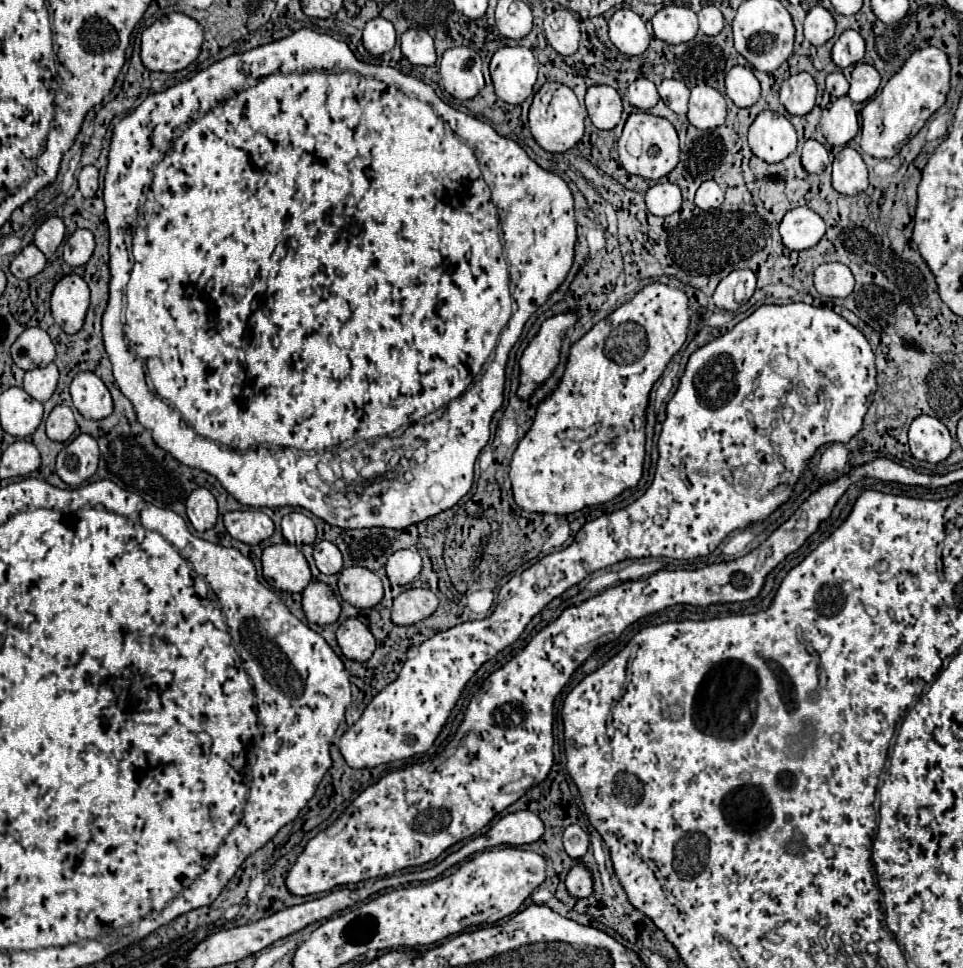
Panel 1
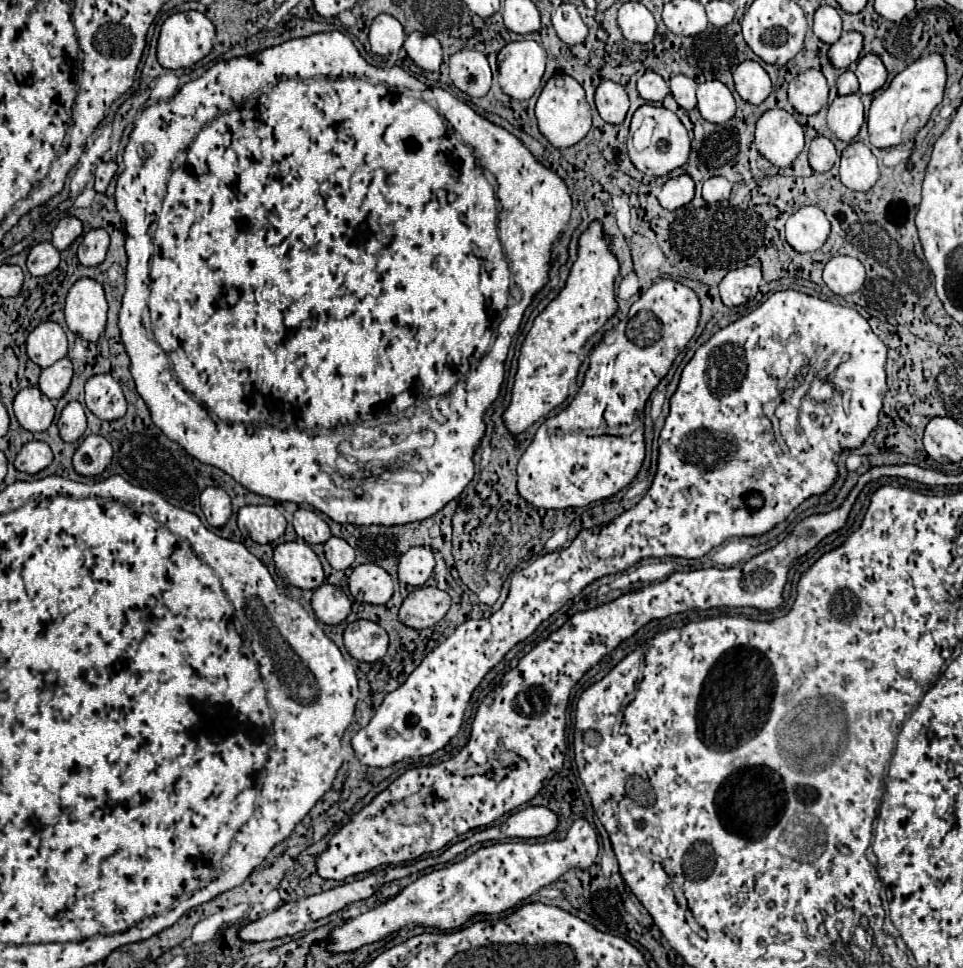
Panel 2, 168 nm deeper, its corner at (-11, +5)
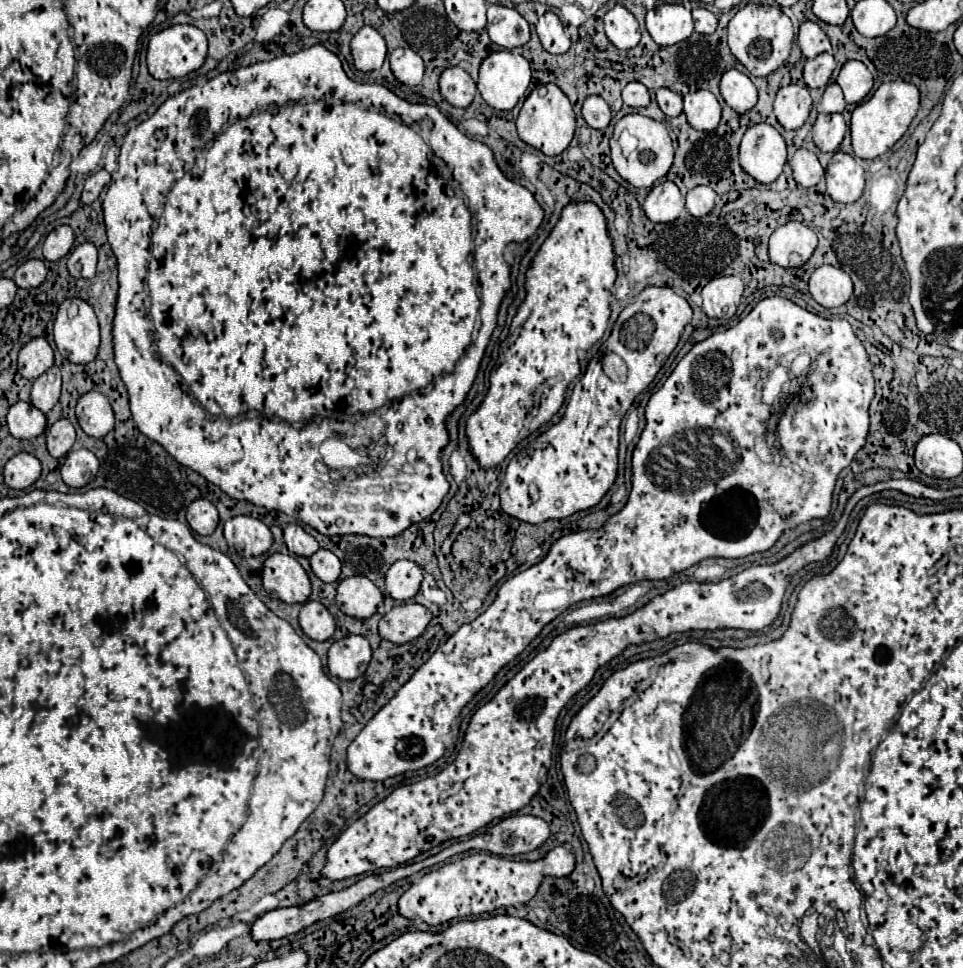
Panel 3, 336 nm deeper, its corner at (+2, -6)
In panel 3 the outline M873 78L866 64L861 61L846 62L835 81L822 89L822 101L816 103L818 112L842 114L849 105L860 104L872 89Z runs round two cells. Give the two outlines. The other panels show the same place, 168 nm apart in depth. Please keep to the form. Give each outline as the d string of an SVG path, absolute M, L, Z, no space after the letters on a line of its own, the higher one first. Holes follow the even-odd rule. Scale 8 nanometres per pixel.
M859 60L846 62L834 82L842 88L846 104L854 106L863 102L873 87L874 76Z
M831 81L825 89L822 89L822 101L817 101L816 106L818 112L822 113L840 113L842 114L846 107L846 104L842 88L838 83Z

